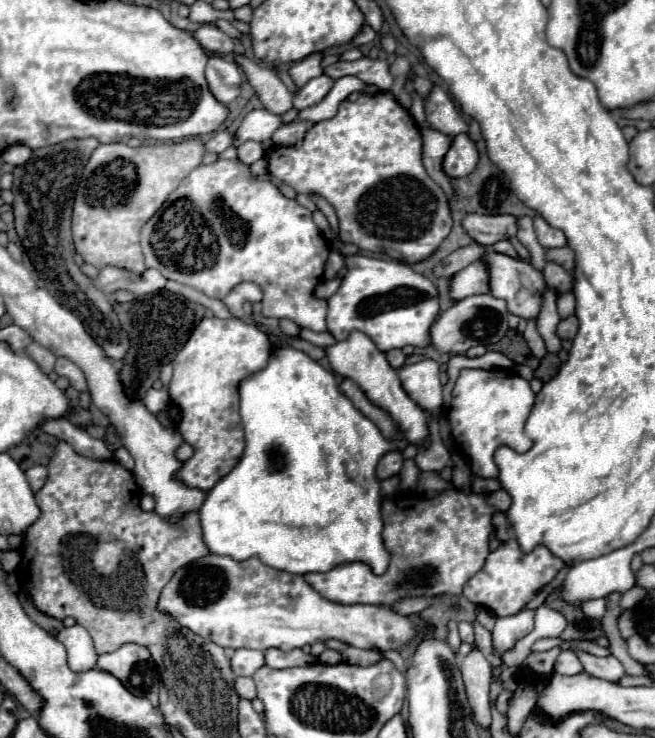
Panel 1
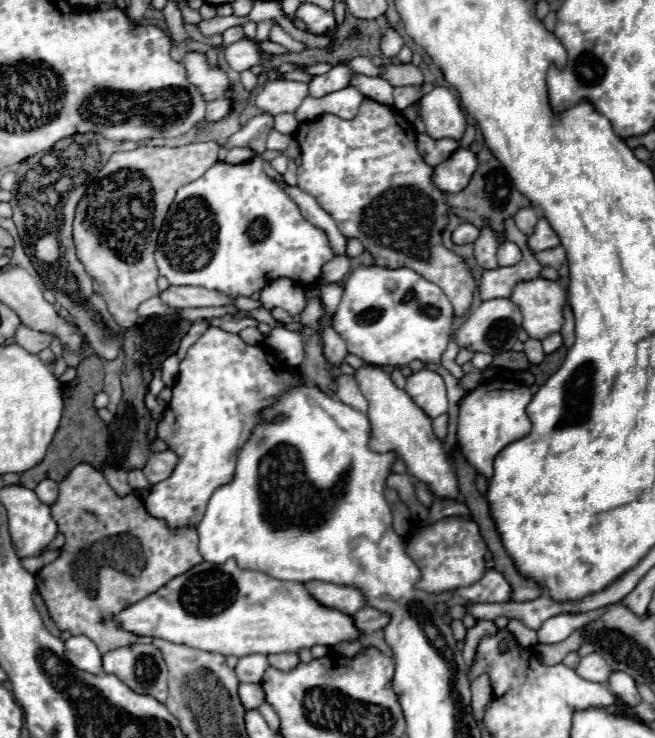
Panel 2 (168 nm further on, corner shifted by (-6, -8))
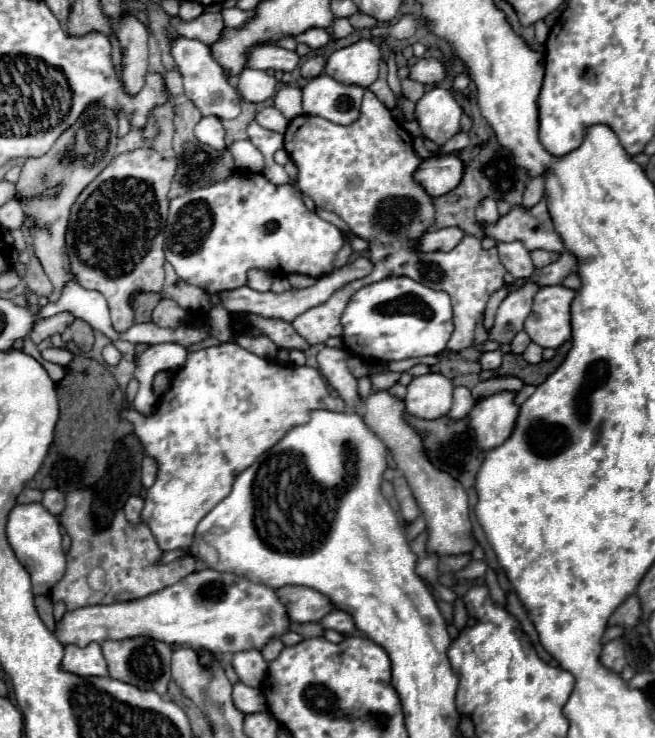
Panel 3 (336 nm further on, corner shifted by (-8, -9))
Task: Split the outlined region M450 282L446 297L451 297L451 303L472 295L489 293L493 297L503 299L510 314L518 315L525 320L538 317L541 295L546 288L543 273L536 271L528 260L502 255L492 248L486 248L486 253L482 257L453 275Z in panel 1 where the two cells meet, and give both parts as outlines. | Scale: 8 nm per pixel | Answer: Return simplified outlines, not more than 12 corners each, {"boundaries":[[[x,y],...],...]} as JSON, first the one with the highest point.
{"boundaries":[[[486,248],[489,294],[536,319],[546,288],[528,260]],[[479,260],[453,275],[451,303],[489,293],[487,267]]]}

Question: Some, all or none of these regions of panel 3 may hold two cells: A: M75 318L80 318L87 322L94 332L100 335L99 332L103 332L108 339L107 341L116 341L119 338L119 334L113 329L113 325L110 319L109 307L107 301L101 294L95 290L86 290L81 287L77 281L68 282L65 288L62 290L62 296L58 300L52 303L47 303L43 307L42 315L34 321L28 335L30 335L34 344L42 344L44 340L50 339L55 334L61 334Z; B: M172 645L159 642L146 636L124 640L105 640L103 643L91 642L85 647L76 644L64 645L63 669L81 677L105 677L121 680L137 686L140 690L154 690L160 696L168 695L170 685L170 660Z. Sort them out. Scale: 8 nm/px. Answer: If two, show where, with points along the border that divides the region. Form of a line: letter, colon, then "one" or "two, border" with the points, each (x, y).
A: two, border (42, 315), (50, 316), (61, 311), (68, 311), (75, 317)
B: two, border (100, 643), (100, 650), (106, 663), (108, 674)

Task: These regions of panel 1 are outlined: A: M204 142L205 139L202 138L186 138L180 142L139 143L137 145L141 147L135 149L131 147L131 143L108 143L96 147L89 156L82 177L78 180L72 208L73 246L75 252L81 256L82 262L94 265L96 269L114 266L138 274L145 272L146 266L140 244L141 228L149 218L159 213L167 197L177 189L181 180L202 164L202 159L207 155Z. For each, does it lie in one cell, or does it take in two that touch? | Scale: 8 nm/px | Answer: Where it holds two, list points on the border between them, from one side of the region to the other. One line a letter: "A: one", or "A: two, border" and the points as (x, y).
A: one

